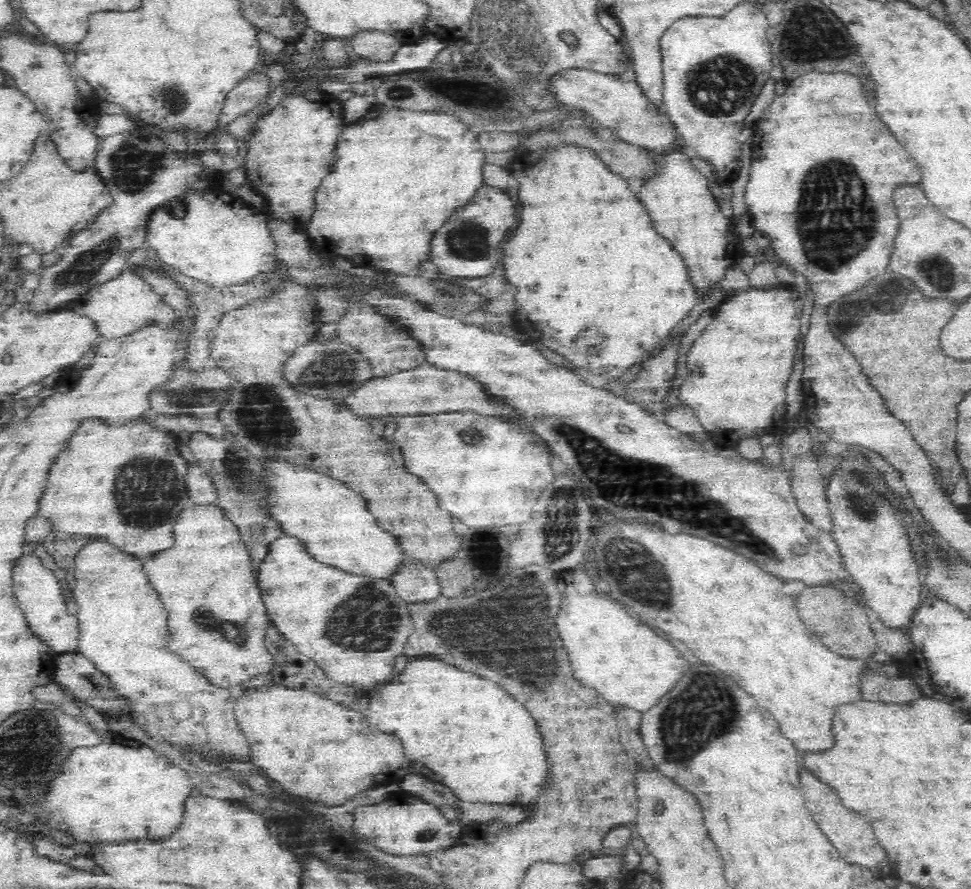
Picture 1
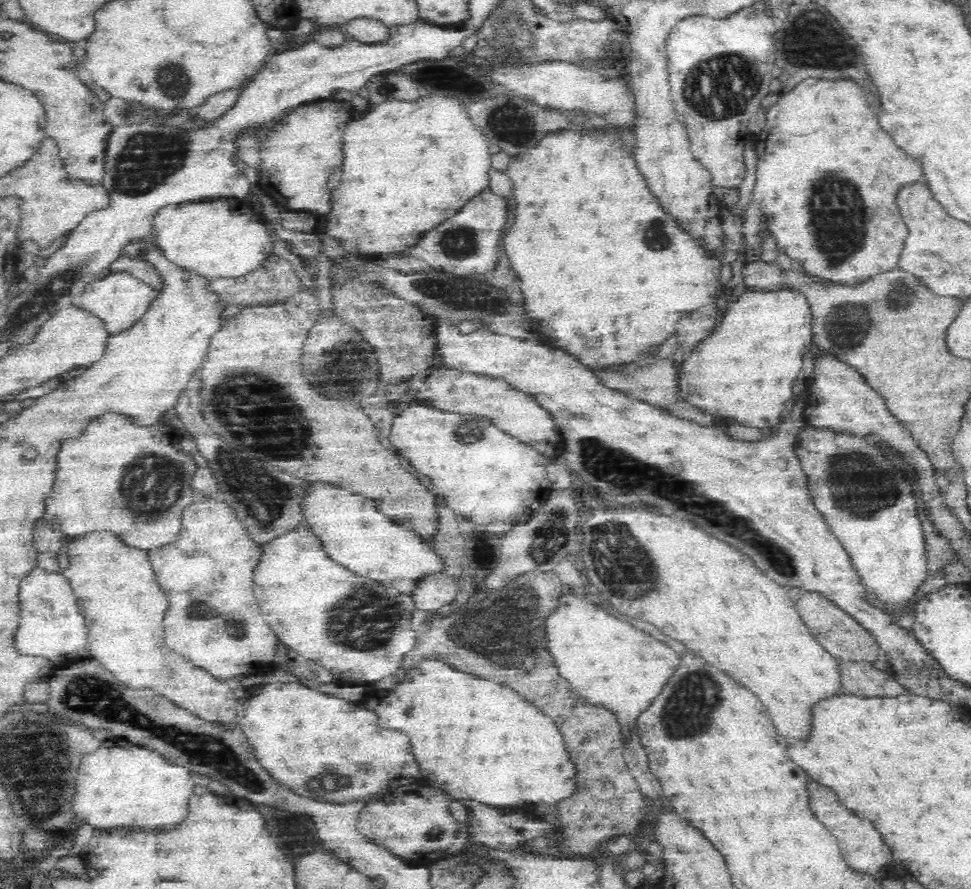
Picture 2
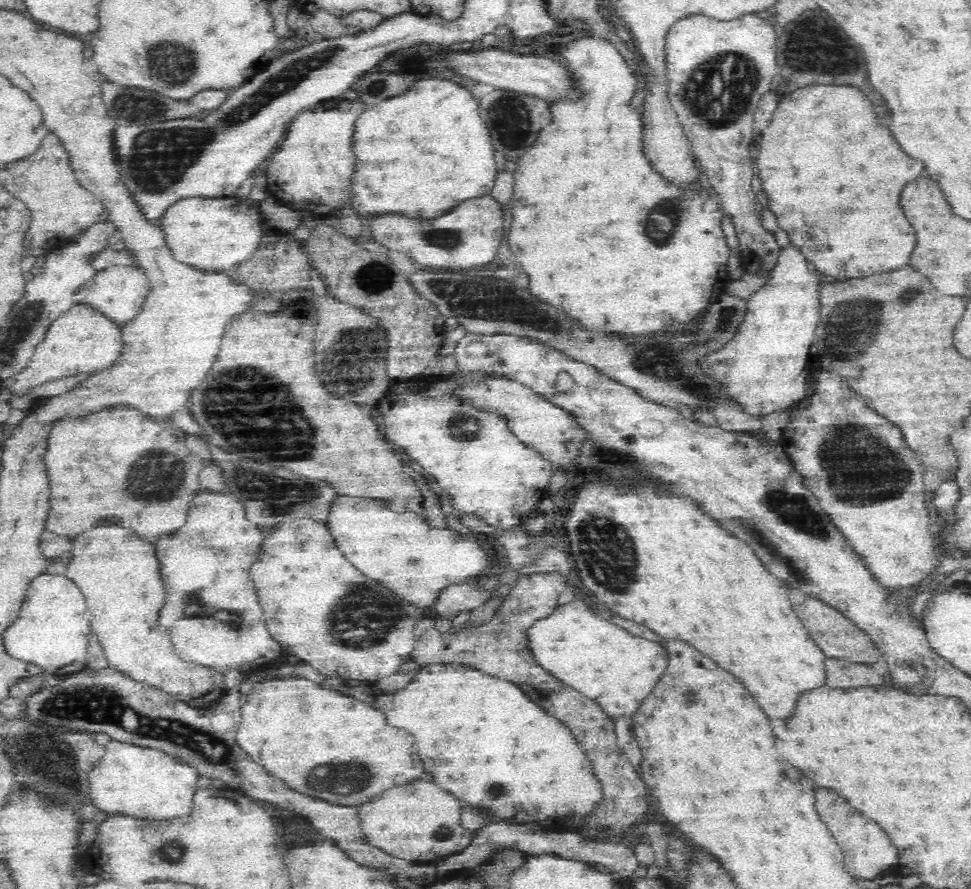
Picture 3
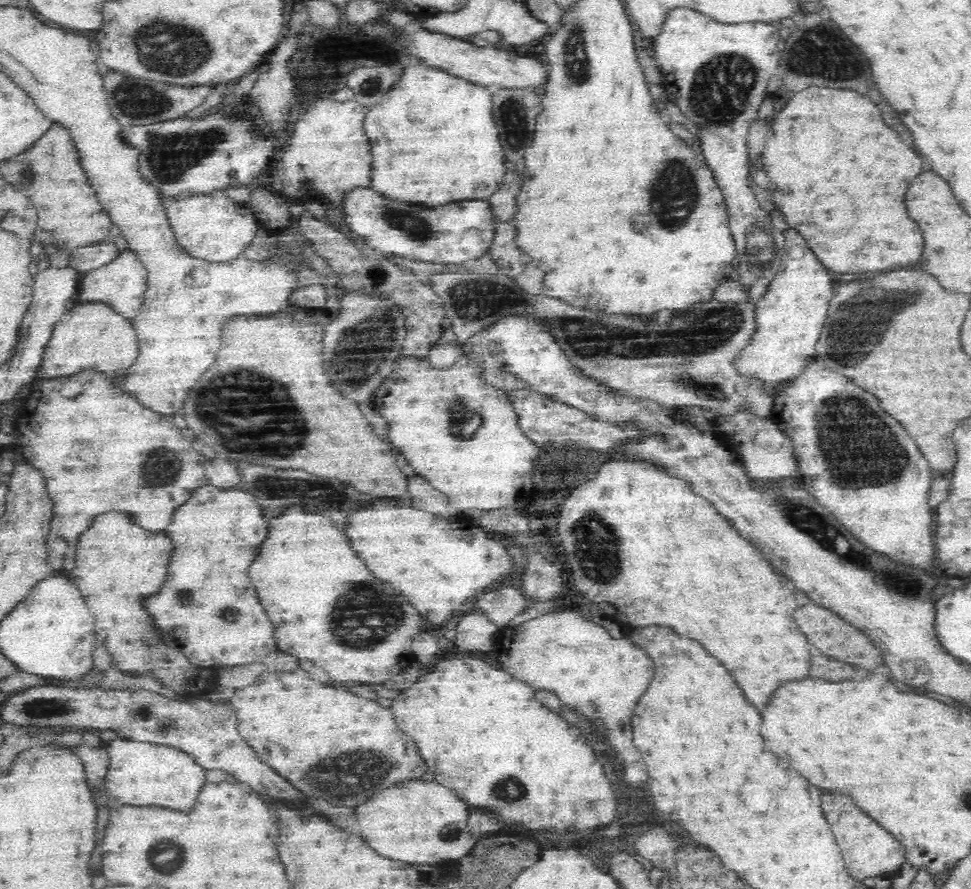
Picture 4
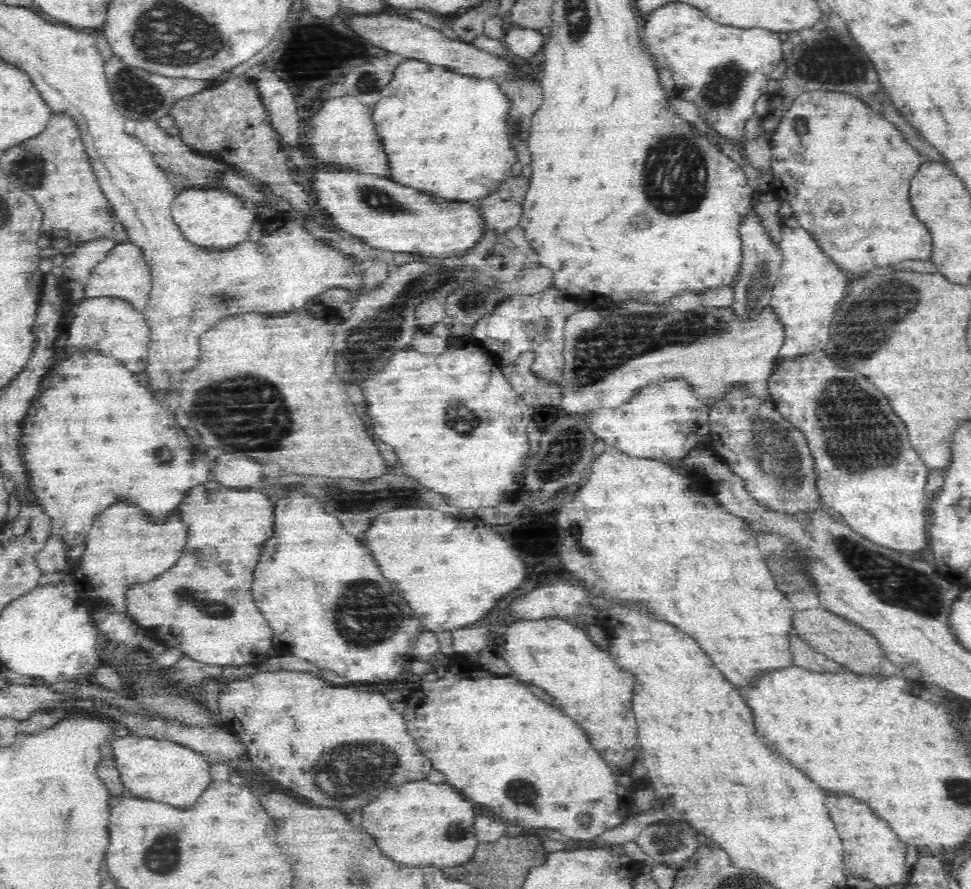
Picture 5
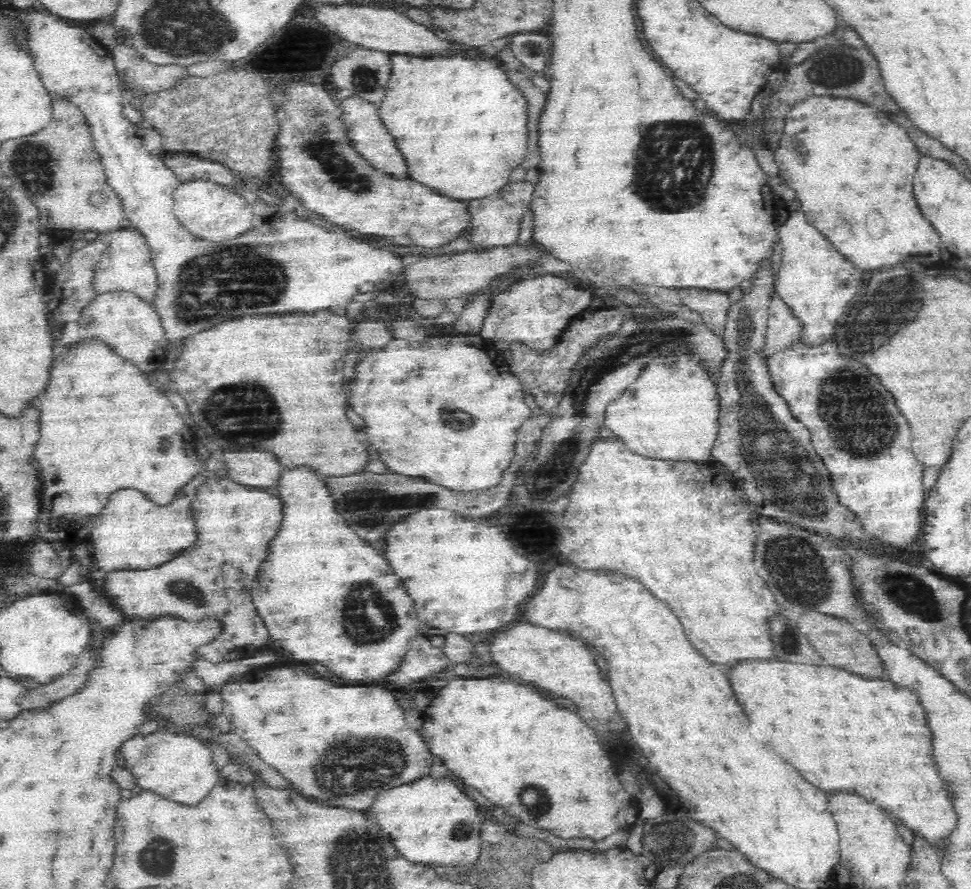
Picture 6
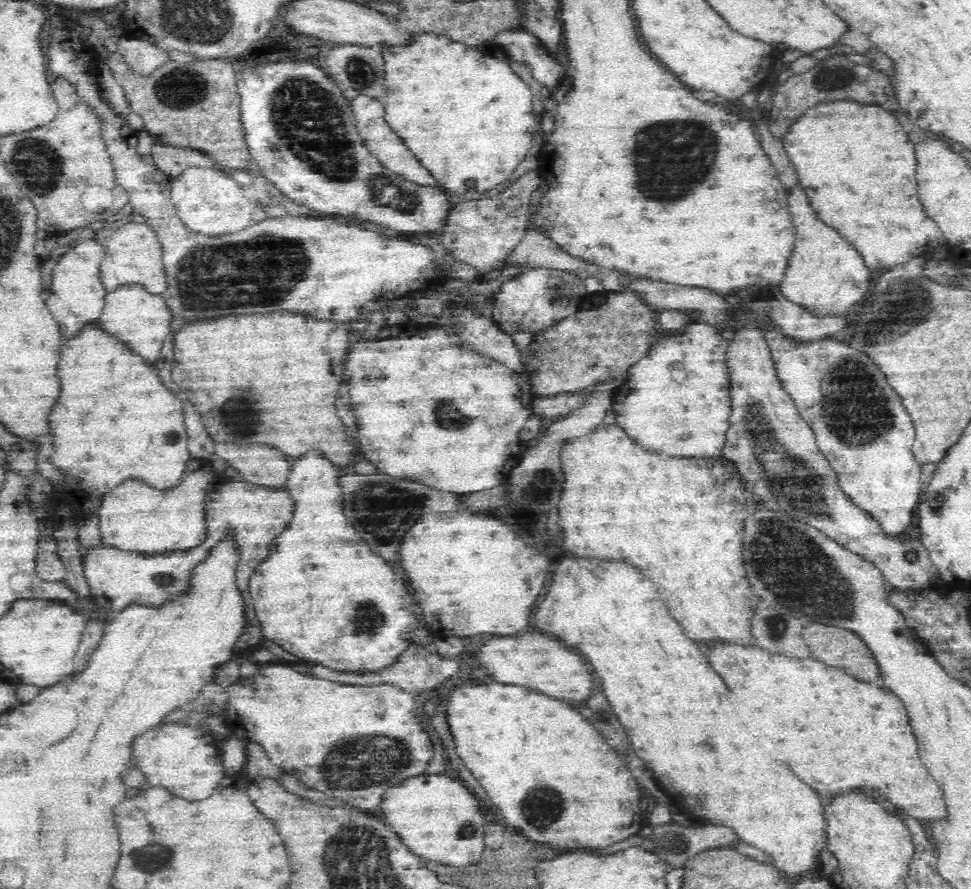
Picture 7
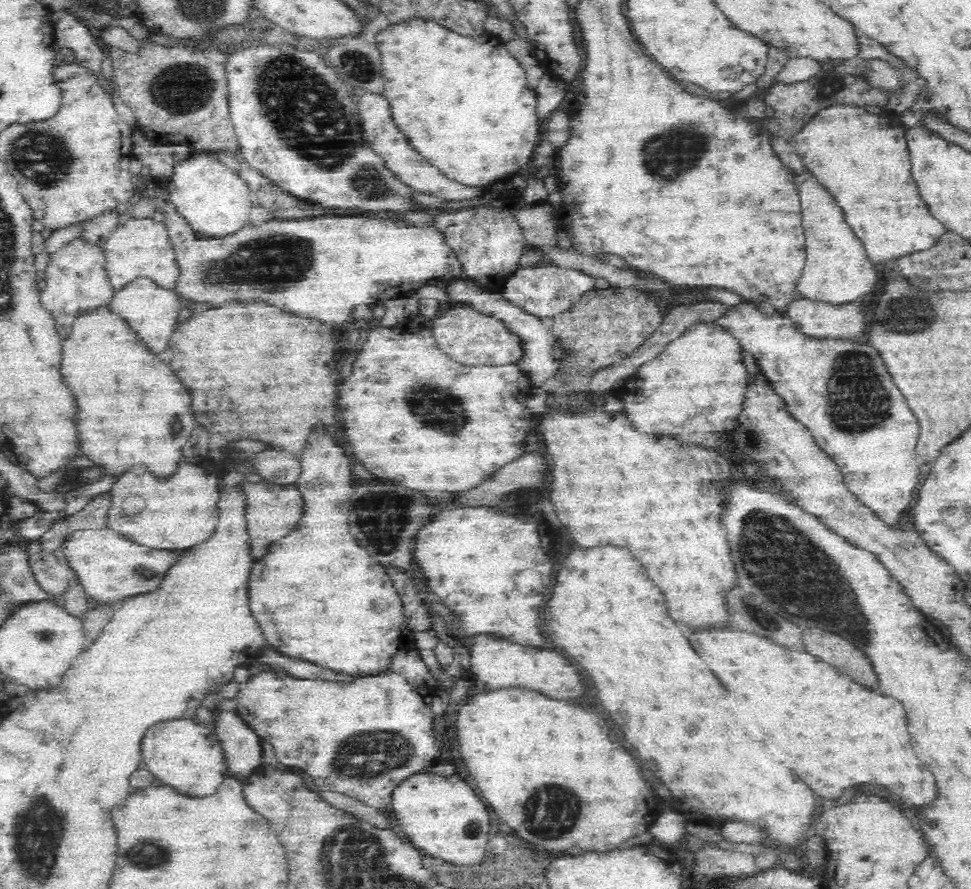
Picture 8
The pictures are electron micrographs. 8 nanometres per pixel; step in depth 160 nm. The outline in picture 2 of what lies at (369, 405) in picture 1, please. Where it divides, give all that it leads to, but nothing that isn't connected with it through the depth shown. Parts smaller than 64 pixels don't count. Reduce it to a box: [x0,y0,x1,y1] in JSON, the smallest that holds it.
[406,369,559,458]

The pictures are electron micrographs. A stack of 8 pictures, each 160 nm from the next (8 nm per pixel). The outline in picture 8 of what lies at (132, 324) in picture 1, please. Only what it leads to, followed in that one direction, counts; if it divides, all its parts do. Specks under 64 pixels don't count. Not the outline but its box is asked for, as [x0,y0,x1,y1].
[101,217,178,291]

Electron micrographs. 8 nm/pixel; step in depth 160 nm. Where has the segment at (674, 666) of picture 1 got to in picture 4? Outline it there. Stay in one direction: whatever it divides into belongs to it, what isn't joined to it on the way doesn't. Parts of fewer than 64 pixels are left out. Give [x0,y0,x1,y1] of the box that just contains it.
[496,610,656,788]

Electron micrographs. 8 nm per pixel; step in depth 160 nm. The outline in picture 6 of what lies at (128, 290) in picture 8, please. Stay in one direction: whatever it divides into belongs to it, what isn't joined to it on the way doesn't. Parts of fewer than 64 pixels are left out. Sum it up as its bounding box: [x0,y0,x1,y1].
[60,291,164,372]

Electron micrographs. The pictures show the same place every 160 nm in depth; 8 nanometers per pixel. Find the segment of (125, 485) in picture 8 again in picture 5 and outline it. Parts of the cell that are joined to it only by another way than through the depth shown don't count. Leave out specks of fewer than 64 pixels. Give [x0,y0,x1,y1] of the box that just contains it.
[68,504,187,617]

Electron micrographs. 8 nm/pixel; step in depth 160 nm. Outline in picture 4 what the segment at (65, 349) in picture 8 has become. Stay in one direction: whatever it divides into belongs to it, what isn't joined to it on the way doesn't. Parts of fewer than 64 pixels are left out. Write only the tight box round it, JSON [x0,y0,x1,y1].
[14,372,209,545]

